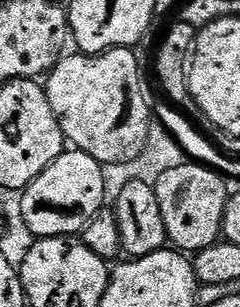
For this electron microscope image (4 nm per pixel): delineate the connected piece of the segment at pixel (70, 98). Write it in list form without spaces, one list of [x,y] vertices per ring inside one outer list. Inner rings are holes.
[[[113,48],[98,56],[67,54],[51,69],[45,80],[49,106],[53,106],[53,114],[61,126],[66,143],[97,158],[97,162],[104,166],[124,164],[137,158],[141,150],[145,150],[149,138],[153,123],[151,104],[147,101],[147,92],[139,77],[139,60],[135,54],[129,48]]]

